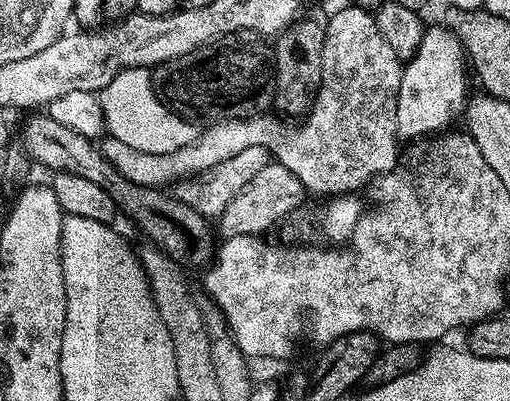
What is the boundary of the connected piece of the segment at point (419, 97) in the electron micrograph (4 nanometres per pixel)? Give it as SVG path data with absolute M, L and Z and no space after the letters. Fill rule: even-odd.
M444 25L426 26L423 41L419 41L420 55L413 60L402 83L400 126L405 141L416 141L430 135L448 132L453 123L462 118L465 104L471 98L471 67L459 37Z

